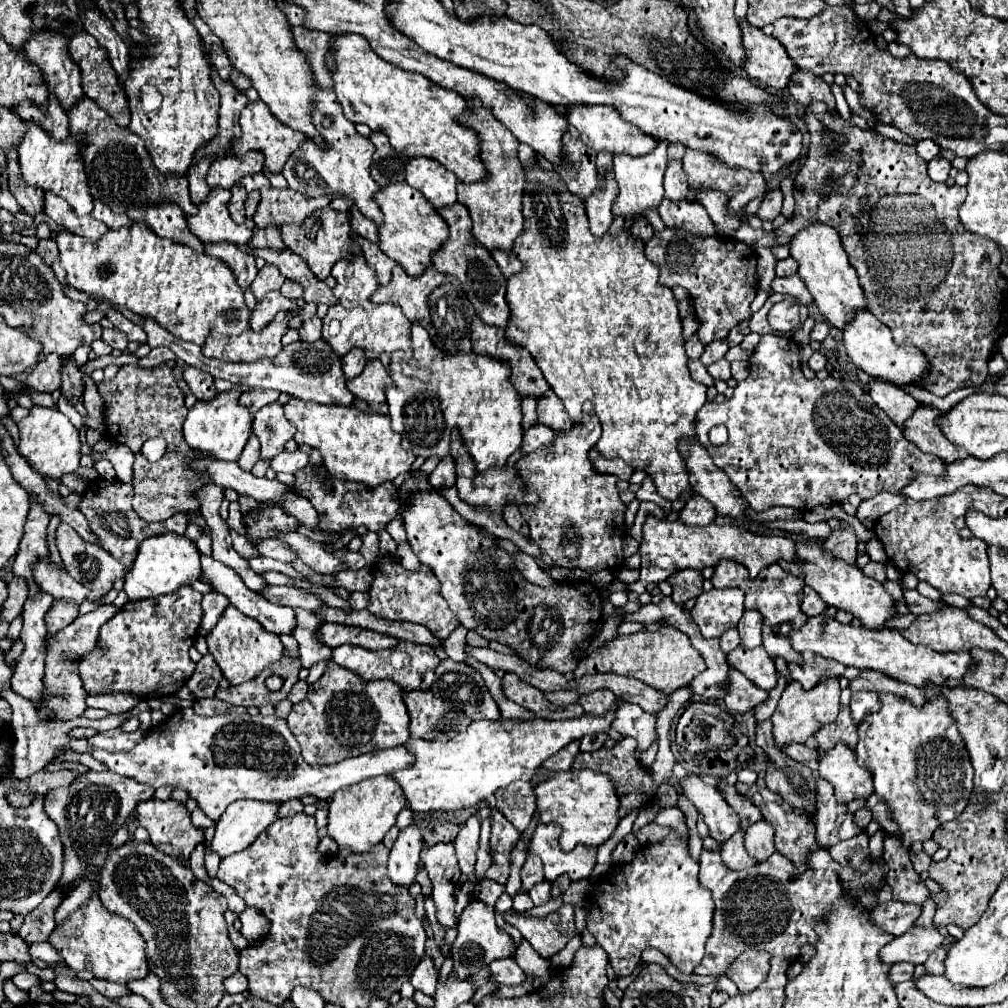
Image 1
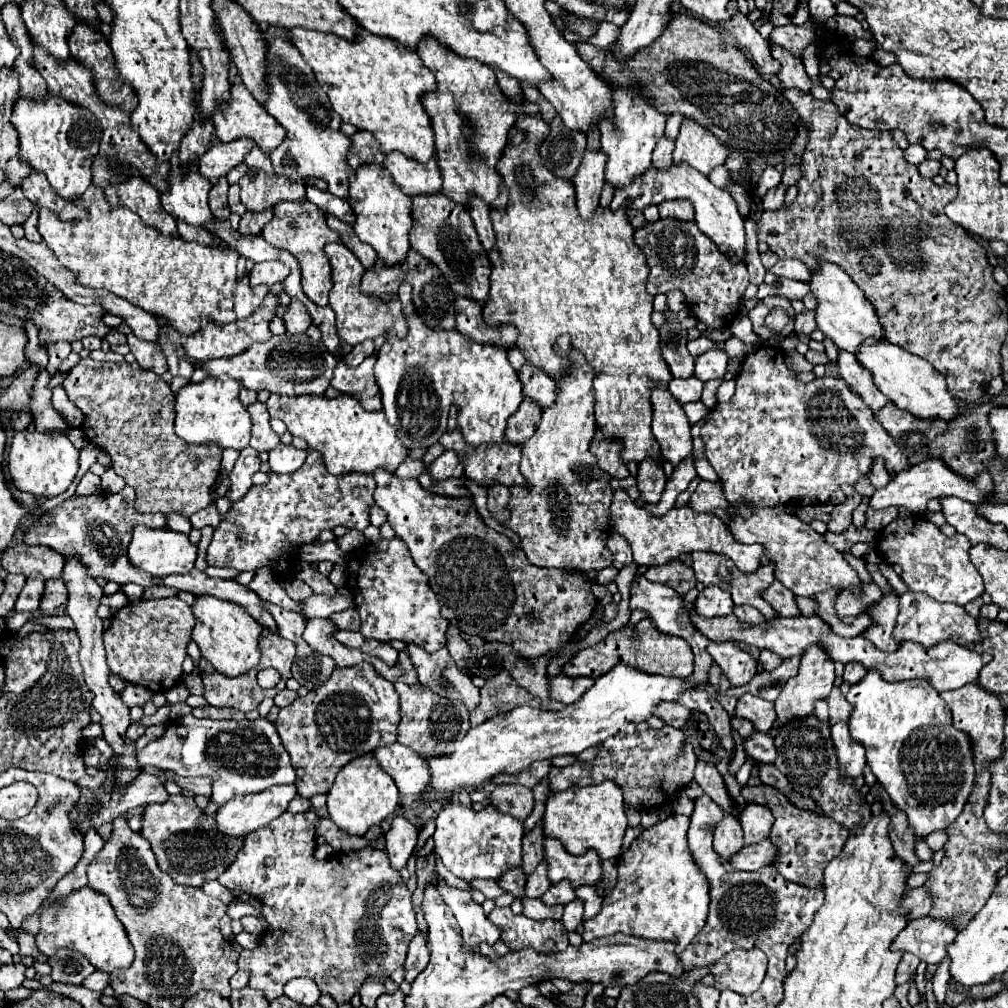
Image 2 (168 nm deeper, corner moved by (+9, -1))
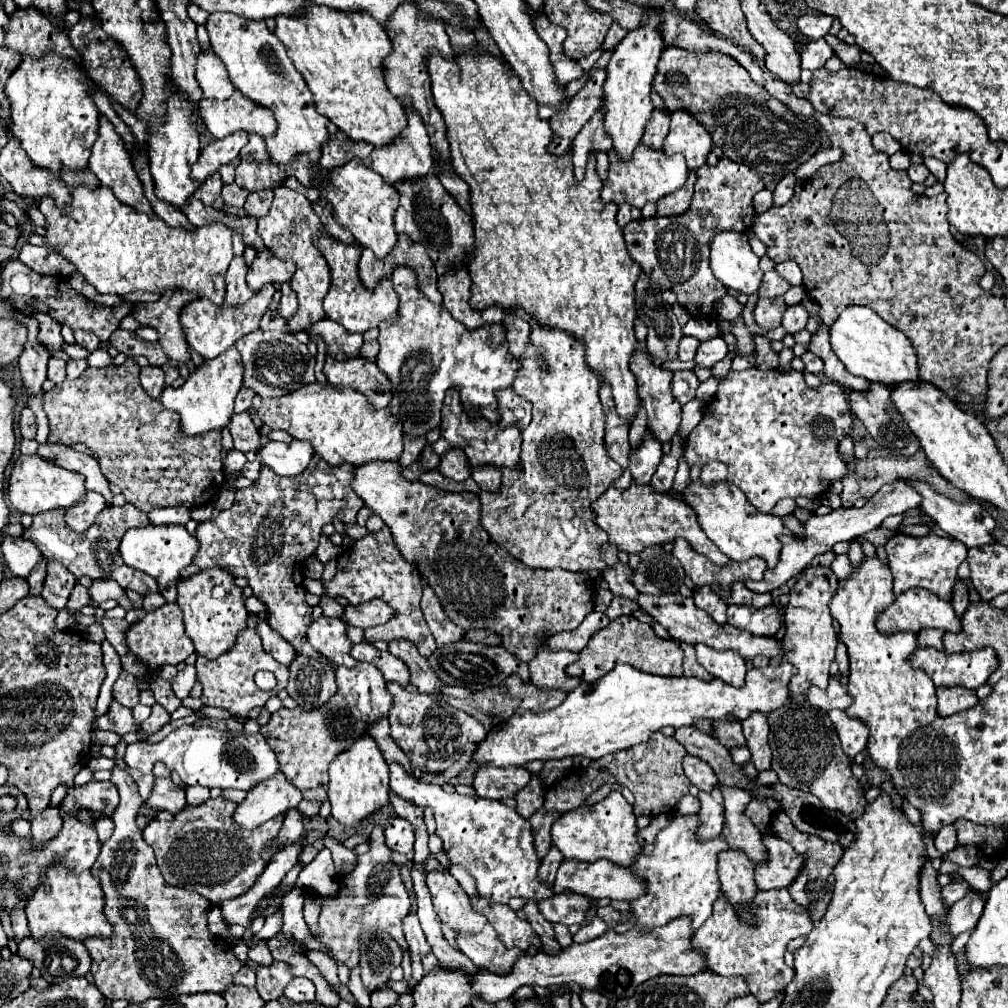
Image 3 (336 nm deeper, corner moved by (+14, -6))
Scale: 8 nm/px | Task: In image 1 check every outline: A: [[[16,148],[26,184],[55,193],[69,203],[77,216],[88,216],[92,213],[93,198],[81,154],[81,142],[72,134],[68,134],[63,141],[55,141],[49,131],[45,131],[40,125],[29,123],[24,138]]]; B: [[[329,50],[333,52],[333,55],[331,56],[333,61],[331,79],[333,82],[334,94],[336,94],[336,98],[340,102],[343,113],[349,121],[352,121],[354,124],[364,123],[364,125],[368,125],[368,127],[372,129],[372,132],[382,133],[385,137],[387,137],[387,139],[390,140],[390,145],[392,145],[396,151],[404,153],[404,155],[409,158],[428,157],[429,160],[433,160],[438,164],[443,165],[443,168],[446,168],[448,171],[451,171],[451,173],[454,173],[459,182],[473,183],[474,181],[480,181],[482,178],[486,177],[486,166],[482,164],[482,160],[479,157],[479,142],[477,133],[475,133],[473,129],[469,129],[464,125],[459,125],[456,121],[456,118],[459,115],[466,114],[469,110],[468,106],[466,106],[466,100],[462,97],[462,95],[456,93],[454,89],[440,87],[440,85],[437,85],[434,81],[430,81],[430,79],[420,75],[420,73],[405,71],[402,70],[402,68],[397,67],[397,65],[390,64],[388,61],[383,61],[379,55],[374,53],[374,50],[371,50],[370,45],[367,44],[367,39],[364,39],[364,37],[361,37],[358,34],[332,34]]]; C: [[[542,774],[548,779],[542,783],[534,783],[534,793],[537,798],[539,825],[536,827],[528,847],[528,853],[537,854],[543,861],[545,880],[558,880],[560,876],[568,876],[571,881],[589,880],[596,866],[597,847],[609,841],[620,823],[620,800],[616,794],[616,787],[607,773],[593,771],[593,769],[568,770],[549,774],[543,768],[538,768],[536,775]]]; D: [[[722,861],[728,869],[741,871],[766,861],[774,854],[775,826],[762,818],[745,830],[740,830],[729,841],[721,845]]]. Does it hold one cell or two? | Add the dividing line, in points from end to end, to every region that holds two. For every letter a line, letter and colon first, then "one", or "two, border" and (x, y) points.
A: one
B: one
C: two, border (539, 823), (553, 822), (560, 827), (558, 842), (565, 851), (579, 843), (596, 847)
D: two, border (743, 830), (742, 844), (745, 850), (758, 862)

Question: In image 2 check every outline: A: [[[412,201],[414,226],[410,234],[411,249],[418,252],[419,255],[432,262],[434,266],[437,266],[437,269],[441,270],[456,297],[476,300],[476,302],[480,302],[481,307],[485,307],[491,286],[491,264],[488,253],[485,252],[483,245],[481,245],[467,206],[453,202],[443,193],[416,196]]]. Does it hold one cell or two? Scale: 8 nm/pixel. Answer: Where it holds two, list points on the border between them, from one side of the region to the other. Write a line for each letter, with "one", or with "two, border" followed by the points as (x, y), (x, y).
A: one

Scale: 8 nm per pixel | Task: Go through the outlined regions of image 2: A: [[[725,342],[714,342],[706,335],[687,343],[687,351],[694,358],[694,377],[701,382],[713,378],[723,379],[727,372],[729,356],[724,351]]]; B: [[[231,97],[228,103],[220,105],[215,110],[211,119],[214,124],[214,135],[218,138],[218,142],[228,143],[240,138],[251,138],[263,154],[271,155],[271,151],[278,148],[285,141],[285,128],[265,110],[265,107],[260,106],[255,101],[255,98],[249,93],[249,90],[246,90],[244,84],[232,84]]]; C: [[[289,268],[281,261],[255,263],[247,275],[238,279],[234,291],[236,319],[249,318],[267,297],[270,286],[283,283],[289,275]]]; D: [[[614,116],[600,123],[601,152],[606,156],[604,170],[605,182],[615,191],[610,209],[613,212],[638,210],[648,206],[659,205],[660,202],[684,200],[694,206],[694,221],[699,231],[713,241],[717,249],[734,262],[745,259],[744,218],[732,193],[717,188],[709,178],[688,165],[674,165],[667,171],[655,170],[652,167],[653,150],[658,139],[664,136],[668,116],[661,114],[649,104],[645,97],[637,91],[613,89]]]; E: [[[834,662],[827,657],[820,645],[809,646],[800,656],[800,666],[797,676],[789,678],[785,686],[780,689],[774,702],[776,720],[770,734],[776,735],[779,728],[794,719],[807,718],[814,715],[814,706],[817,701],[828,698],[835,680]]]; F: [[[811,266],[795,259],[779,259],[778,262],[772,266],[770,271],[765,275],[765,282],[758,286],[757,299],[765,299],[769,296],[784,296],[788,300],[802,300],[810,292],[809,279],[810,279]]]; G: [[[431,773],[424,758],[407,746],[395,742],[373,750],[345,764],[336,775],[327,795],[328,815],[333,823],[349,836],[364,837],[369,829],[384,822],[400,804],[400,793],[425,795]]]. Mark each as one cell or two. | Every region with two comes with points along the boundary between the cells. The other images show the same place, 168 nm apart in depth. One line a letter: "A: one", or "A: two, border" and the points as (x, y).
A: two, border (723, 351), (721, 349), (709, 349), (694, 359)
B: one
C: two, border (247, 274), (248, 282), (253, 287), (259, 284), (265, 284), (269, 287)
D: two, border (651, 167), (628, 185), (615, 191)
E: one
F: two, border (770, 271), (780, 277), (806, 281), (808, 283)
G: two, border (372, 753), (371, 756), (394, 781), (396, 788), (400, 792)

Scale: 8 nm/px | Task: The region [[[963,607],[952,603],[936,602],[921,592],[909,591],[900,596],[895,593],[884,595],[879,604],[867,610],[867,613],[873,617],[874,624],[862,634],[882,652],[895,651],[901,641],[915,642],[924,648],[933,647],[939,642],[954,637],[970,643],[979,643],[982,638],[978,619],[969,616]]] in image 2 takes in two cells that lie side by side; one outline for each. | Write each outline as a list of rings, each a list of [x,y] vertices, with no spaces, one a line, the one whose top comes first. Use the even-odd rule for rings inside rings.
[[[909,591],[899,596],[899,615],[897,616],[893,638],[897,643],[901,641],[915,642],[924,648],[952,639],[962,638],[963,641],[979,643],[982,641],[978,626],[978,619],[972,618],[959,606],[952,603],[936,602],[927,594]]]
[[[895,593],[884,595],[879,604],[867,610],[867,613],[873,617],[874,624],[862,634],[882,652],[893,652],[899,646],[893,638],[896,619],[899,615],[899,602],[899,596]]]

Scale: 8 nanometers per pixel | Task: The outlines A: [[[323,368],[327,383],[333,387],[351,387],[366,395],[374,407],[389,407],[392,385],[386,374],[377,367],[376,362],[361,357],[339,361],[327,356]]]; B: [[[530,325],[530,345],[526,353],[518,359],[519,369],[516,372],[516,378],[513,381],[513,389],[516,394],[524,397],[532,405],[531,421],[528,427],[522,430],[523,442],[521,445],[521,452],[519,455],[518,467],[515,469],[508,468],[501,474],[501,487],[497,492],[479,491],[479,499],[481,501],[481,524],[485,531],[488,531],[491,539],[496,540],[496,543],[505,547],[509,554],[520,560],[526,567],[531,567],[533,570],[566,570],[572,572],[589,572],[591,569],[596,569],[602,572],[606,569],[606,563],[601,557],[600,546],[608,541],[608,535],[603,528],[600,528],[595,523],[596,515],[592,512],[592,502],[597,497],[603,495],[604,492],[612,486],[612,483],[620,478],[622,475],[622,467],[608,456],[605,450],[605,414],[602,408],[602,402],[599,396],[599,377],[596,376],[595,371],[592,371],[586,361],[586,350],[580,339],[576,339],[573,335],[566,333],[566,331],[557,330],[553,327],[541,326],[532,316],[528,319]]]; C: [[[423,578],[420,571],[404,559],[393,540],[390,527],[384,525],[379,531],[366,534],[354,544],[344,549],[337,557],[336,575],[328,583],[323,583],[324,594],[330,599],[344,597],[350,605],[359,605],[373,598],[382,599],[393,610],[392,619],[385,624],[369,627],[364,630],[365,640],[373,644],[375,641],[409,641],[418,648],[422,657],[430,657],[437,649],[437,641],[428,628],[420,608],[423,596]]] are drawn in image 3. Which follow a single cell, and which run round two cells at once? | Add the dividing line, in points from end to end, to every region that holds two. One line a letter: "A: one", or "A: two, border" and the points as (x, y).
A: one
B: one
C: one

